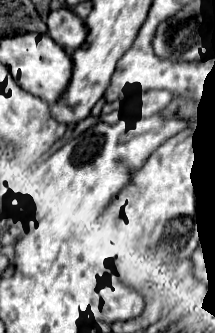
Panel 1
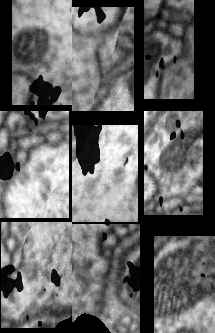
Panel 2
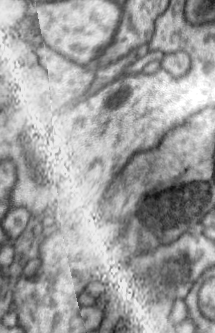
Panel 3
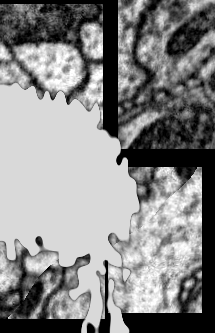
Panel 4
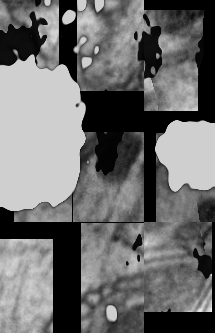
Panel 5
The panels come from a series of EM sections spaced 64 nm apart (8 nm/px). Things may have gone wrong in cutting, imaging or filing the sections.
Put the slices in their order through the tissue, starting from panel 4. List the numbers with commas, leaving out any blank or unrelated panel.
4, 2, 5, 1, 3

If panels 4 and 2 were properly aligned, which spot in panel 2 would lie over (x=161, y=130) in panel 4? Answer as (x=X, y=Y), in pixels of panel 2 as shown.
(x=182, y=260)

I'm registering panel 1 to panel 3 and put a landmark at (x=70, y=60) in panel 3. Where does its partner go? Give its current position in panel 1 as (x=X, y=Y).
(x=44, y=104)

